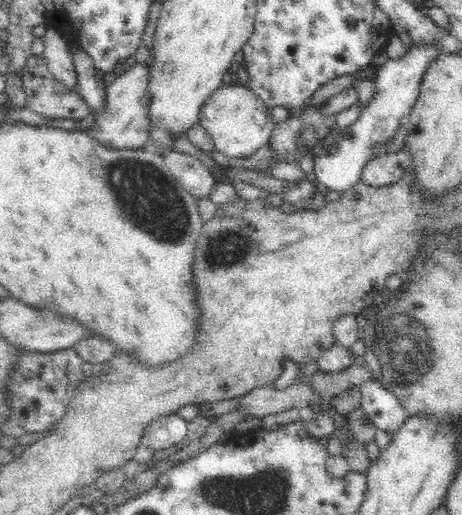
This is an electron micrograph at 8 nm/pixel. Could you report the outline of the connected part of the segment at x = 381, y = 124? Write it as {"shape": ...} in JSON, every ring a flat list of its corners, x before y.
{"shape":[[408,46,408,54,399,59,388,58,382,65,376,67,376,96,360,111,358,120,345,130,336,131,337,147,334,152,328,151,332,143,321,141,312,148,314,174,321,189,344,192,352,188,352,184,360,182,360,170,372,158,372,148,382,142,383,146,392,140,400,125,400,118,407,116,418,98,420,82,426,72,426,66,438,56,438,49,423,46]]}

